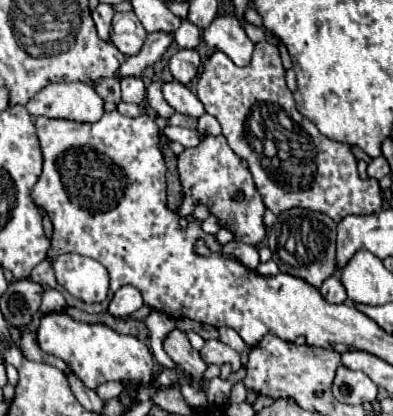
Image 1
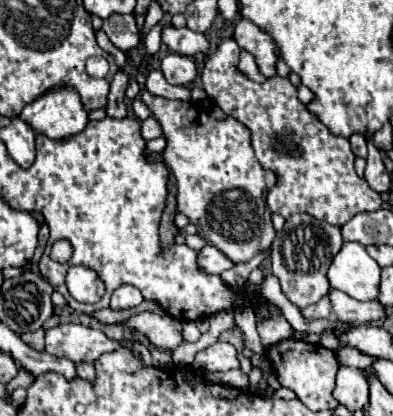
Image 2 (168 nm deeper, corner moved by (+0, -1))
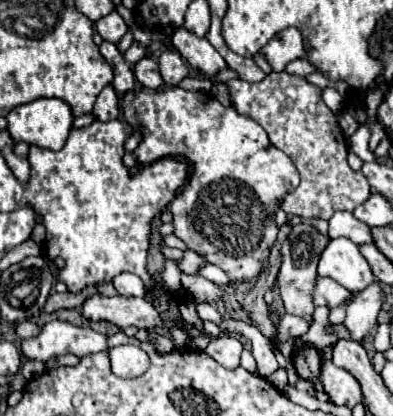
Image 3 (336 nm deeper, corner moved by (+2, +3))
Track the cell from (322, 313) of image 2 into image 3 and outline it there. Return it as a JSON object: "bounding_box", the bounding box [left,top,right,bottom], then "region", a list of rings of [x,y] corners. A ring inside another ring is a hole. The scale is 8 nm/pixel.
{"bounding_box":[272,315,308,351],"region":[[[282,315],[280,317],[280,323],[276,327],[276,335],[272,339],[272,347],[274,351],[276,349],[276,343],[284,343],[284,341],[290,341],[290,339],[296,339],[300,335],[304,335],[308,331],[308,325],[306,321],[302,321],[302,317],[294,317],[294,315]]]}

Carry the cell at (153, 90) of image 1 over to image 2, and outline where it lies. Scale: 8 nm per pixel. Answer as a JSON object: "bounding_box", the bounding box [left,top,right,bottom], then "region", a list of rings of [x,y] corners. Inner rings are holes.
{"bounding_box":[140,89,276,263],"region":[[[148,89],[140,93],[140,99],[152,109],[152,115],[162,125],[164,137],[168,141],[166,149],[162,151],[162,157],[174,171],[178,181],[178,211],[184,213],[190,219],[190,223],[198,227],[198,235],[204,237],[210,245],[218,247],[226,257],[232,257],[232,261],[236,263],[250,261],[256,253],[268,249],[276,231],[270,221],[272,213],[266,207],[266,195],[276,179],[274,173],[264,171],[262,165],[256,161],[248,129],[244,129],[244,125],[240,125],[240,121],[232,117],[216,121],[208,115],[206,109],[192,101],[170,101],[164,97],[156,97]]]}

